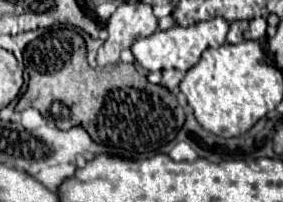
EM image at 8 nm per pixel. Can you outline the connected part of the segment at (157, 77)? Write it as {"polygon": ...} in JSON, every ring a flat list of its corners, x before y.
{"polygon":[[168,69,164,72,151,72,148,73,147,79,153,84,158,84,166,87,173,93,178,92,178,87,186,73,176,69]]}

